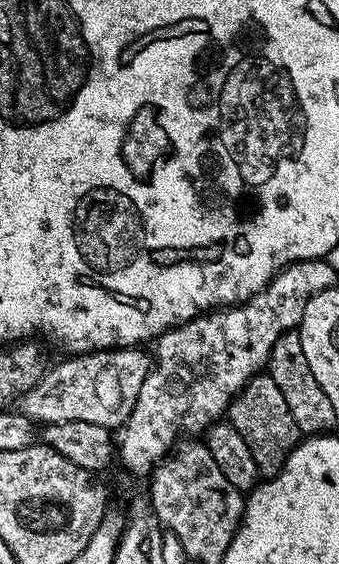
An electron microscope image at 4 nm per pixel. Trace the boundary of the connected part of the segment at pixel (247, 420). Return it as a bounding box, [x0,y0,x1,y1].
[226,375,302,479]

